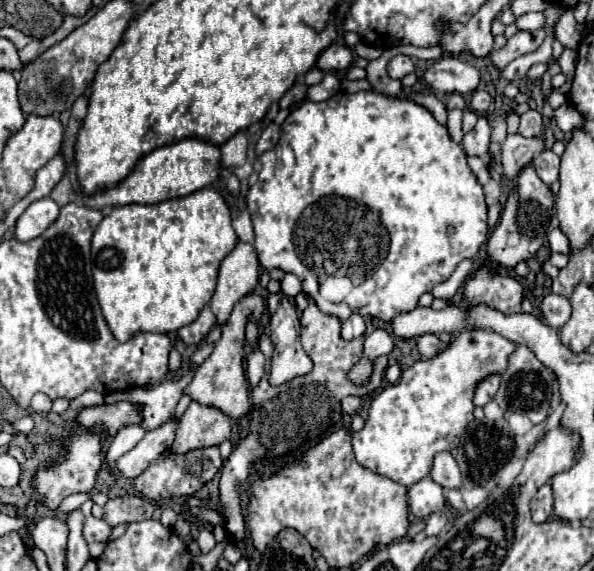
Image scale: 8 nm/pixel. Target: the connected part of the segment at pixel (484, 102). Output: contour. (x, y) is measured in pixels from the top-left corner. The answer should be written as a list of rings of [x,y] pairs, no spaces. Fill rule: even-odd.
[[[477,90],[477,92],[473,92],[471,106],[473,106],[473,110],[475,110],[475,112],[483,114],[483,112],[491,106],[491,102],[493,102],[493,98],[491,98],[491,94],[489,94],[489,92],[485,92],[485,90]]]

